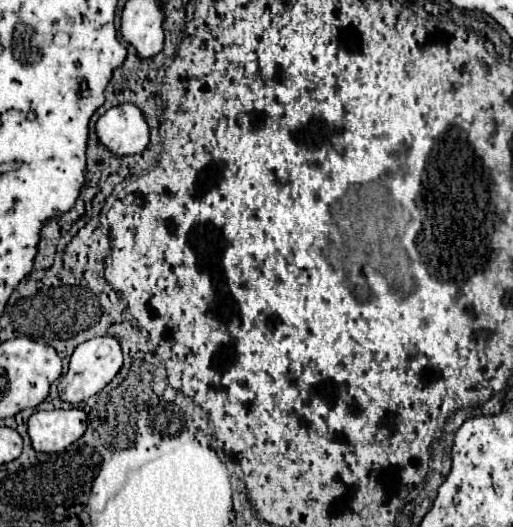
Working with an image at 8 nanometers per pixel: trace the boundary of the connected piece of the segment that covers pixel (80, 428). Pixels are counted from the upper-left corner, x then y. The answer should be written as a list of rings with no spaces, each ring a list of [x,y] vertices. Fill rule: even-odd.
[[[81,409],[37,411],[29,419],[29,437],[39,453],[59,453],[83,437],[87,415]]]

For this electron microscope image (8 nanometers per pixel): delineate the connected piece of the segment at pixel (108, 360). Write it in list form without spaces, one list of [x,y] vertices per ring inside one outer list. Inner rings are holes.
[[[105,335],[105,337],[95,337],[89,339],[85,343],[81,343],[73,355],[71,355],[71,363],[69,363],[69,371],[67,375],[61,379],[59,383],[59,397],[67,403],[81,403],[89,397],[93,397],[95,393],[99,393],[121,369],[123,365],[123,353],[121,353],[121,343],[117,337]]]

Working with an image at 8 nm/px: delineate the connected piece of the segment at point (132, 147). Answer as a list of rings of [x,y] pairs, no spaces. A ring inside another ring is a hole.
[[[123,103],[103,113],[95,133],[99,143],[117,157],[141,153],[149,143],[149,125],[133,103]]]

